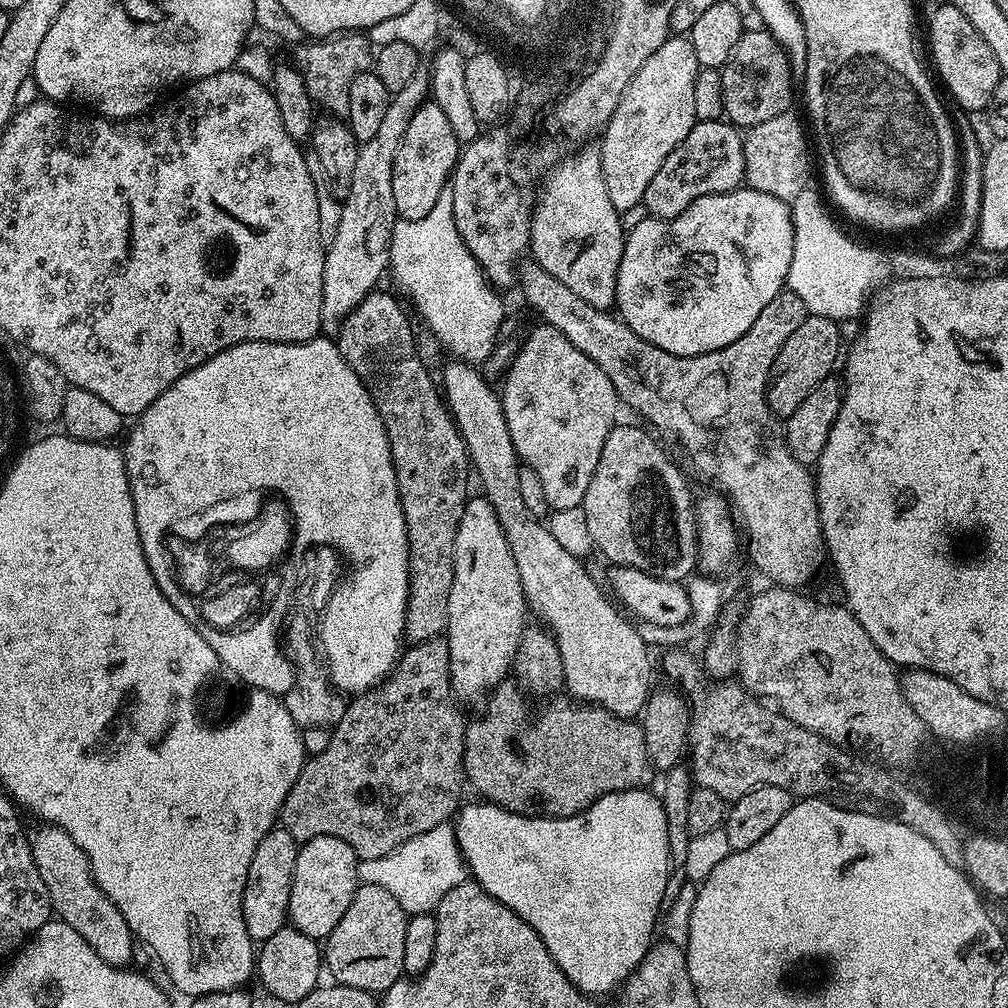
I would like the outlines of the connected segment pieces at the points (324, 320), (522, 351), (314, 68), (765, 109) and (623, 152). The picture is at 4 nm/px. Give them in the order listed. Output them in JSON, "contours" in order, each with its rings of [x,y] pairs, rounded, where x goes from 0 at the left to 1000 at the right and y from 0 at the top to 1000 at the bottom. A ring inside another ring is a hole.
{"contours":[[[[417,66],[386,98],[383,113],[376,129],[367,141],[357,143],[355,162],[351,164],[351,177],[347,180],[347,192],[339,200],[335,228],[331,240],[323,246],[319,268],[319,312],[317,324],[320,332],[332,334],[337,320],[369,290],[374,289],[377,273],[382,273],[387,262],[389,229],[395,217],[391,204],[391,153],[403,133],[407,117],[426,98],[427,71]]],[[[536,319],[528,330],[519,334],[514,351],[503,362],[504,374],[498,384],[498,396],[502,419],[506,423],[506,435],[512,451],[538,477],[542,498],[548,508],[574,504],[581,494],[581,482],[589,474],[589,462],[593,462],[593,450],[612,420],[611,401],[613,394],[605,375],[593,367],[562,331],[550,327],[550,323]]],[[[347,32],[334,35],[332,38],[317,38],[307,43],[303,52],[294,56],[293,63],[304,81],[304,89],[308,93],[311,104],[322,107],[325,113],[344,112],[347,105],[347,81],[355,77],[355,73],[366,70],[371,63],[371,48],[364,35]]],[[[739,31],[713,72],[716,77],[718,115],[735,128],[744,128],[752,121],[760,121],[760,117],[768,117],[787,106],[785,63],[776,46],[768,42],[763,32]]],[[[671,34],[657,42],[637,62],[633,73],[625,77],[625,85],[621,85],[593,143],[601,192],[605,192],[605,200],[615,211],[623,212],[626,206],[638,203],[641,185],[645,185],[657,161],[661,161],[665,149],[692,121],[688,113],[688,77],[694,68],[686,39]]]]}

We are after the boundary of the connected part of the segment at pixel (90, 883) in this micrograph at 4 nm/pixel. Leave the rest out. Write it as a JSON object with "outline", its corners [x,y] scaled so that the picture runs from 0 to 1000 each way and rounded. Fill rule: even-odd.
{"outline":[[[43,815],[27,826],[28,838],[34,847],[34,859],[38,859],[38,867],[42,875],[46,875],[46,883],[50,887],[52,904],[59,912],[69,919],[97,946],[97,950],[111,956],[114,960],[122,960],[131,956],[131,938],[133,930],[129,919],[125,919],[125,911],[121,911],[121,903],[105,891],[105,887],[97,880],[91,869],[91,860],[87,849],[65,827],[65,823],[55,817]]]}

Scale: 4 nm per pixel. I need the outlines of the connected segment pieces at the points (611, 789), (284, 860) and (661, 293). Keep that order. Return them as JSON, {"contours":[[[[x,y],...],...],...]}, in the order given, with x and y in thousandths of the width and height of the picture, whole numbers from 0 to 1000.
{"contours":[[[[498,677],[479,695],[480,707],[463,715],[460,769],[463,777],[467,781],[469,778],[483,797],[516,810],[562,812],[581,805],[601,788],[644,781],[649,763],[641,748],[638,721],[630,713],[611,710],[590,698],[559,693],[537,706],[528,707],[521,688],[511,678]]],[[[273,820],[256,835],[252,851],[248,854],[248,867],[244,867],[244,879],[240,887],[240,911],[251,935],[261,935],[272,931],[276,923],[287,916],[288,879],[292,871],[292,855],[296,835],[283,821]]],[[[741,185],[727,190],[700,192],[667,218],[638,216],[621,230],[617,260],[611,273],[610,309],[633,335],[670,353],[695,353],[724,339],[732,339],[752,312],[773,290],[779,289],[785,253],[788,252],[786,208],[781,198],[756,192]]]]}

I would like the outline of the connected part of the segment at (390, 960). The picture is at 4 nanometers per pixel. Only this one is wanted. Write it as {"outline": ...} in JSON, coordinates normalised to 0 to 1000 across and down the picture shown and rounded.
{"outline":[[[357,877],[347,895],[347,903],[339,907],[339,915],[331,919],[320,938],[319,952],[324,967],[326,964],[332,975],[380,986],[402,967],[399,938],[403,935],[405,910],[394,893],[379,883],[379,879]]]}

